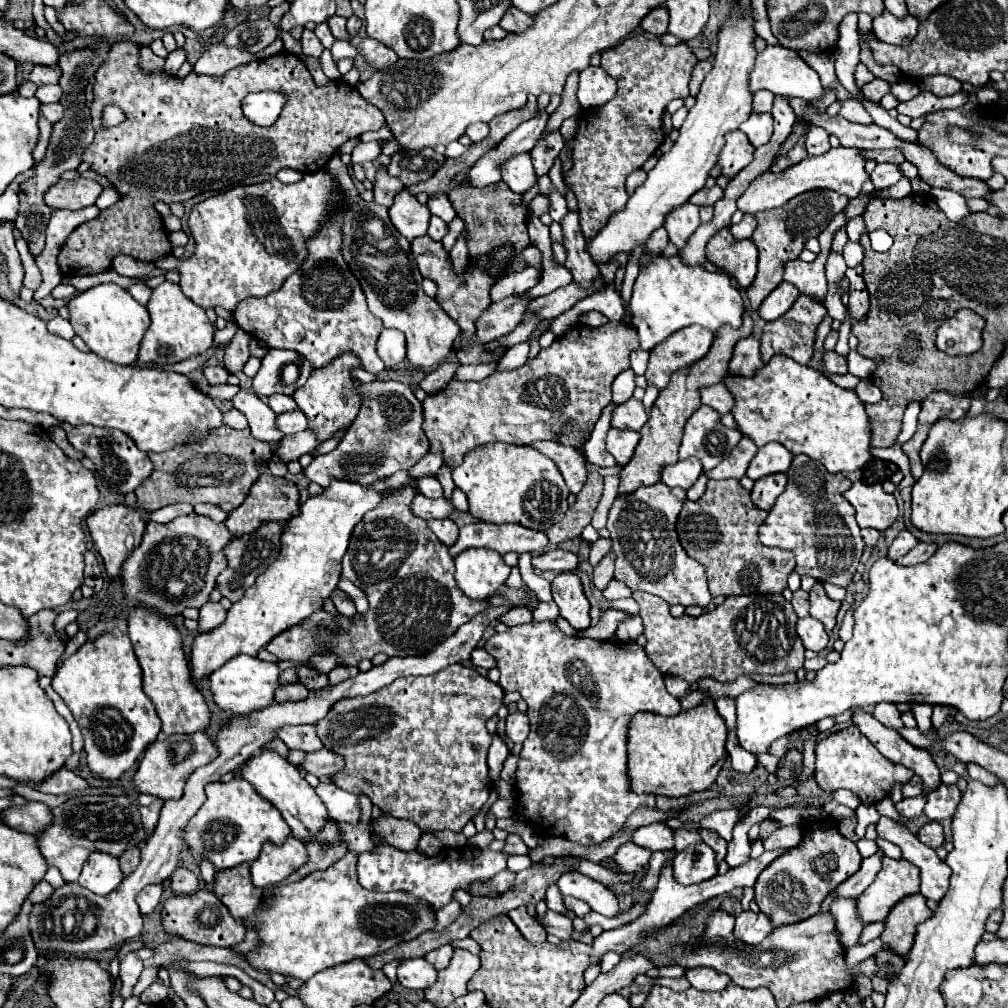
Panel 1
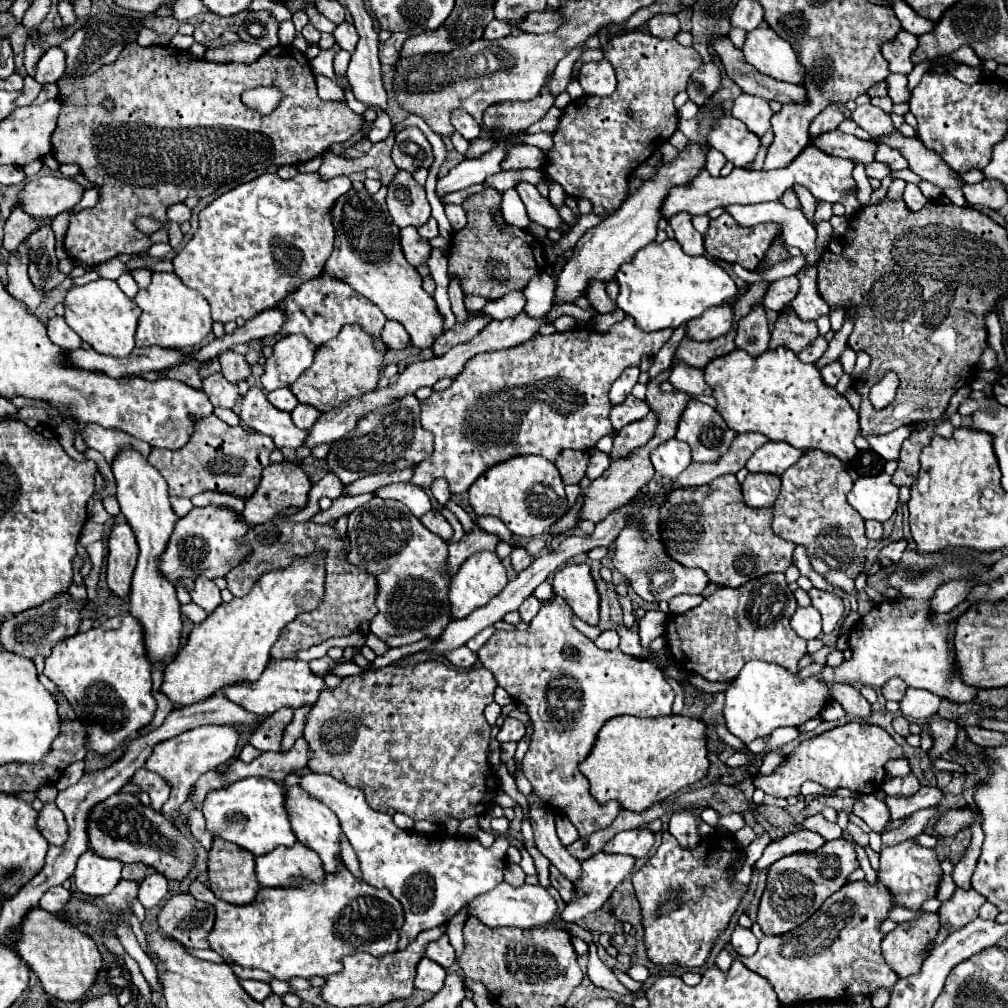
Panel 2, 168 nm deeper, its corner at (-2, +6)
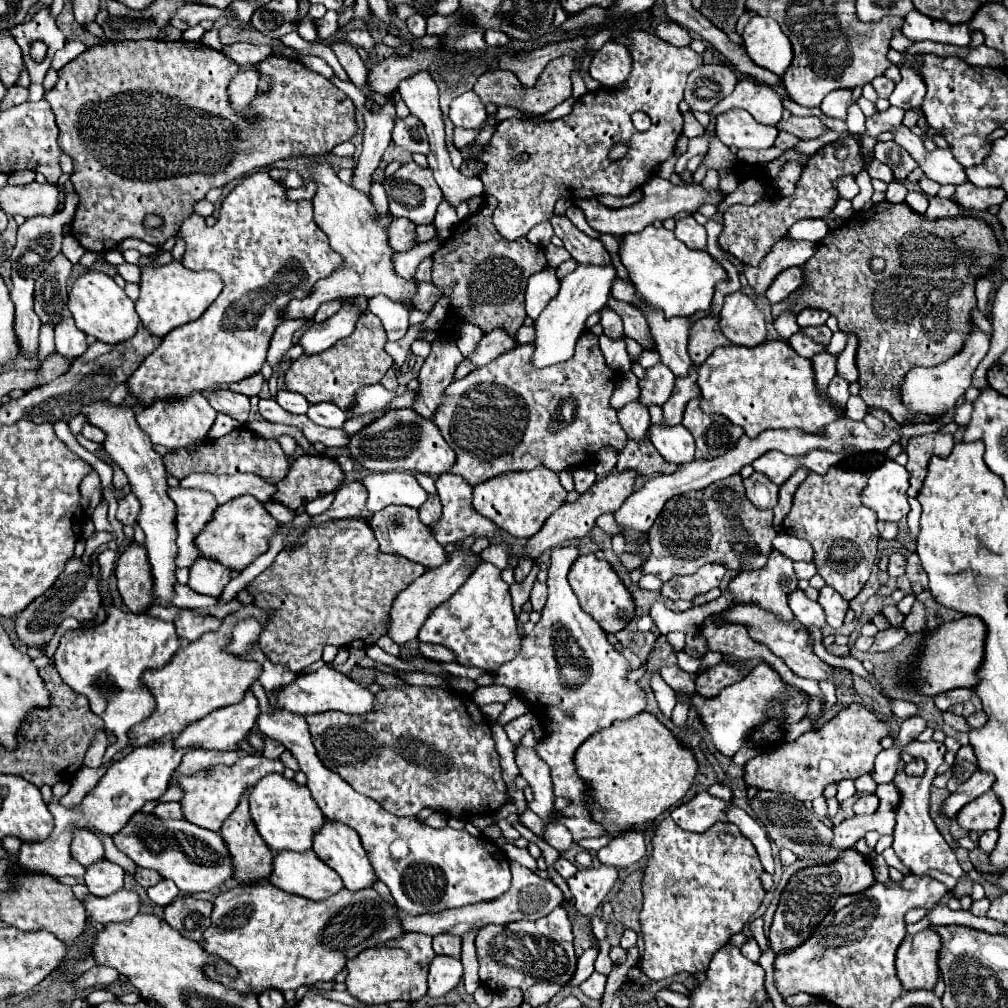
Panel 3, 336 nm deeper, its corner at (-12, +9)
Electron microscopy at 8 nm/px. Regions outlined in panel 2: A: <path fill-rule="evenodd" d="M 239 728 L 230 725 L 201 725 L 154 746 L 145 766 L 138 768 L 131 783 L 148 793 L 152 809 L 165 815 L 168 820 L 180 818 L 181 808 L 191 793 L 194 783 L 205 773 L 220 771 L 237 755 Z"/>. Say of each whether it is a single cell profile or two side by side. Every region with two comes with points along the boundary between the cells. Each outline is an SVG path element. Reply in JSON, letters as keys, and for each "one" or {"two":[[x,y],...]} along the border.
{"A":{"two":[[144,767],[161,775],[170,785],[168,798],[159,812]]}}

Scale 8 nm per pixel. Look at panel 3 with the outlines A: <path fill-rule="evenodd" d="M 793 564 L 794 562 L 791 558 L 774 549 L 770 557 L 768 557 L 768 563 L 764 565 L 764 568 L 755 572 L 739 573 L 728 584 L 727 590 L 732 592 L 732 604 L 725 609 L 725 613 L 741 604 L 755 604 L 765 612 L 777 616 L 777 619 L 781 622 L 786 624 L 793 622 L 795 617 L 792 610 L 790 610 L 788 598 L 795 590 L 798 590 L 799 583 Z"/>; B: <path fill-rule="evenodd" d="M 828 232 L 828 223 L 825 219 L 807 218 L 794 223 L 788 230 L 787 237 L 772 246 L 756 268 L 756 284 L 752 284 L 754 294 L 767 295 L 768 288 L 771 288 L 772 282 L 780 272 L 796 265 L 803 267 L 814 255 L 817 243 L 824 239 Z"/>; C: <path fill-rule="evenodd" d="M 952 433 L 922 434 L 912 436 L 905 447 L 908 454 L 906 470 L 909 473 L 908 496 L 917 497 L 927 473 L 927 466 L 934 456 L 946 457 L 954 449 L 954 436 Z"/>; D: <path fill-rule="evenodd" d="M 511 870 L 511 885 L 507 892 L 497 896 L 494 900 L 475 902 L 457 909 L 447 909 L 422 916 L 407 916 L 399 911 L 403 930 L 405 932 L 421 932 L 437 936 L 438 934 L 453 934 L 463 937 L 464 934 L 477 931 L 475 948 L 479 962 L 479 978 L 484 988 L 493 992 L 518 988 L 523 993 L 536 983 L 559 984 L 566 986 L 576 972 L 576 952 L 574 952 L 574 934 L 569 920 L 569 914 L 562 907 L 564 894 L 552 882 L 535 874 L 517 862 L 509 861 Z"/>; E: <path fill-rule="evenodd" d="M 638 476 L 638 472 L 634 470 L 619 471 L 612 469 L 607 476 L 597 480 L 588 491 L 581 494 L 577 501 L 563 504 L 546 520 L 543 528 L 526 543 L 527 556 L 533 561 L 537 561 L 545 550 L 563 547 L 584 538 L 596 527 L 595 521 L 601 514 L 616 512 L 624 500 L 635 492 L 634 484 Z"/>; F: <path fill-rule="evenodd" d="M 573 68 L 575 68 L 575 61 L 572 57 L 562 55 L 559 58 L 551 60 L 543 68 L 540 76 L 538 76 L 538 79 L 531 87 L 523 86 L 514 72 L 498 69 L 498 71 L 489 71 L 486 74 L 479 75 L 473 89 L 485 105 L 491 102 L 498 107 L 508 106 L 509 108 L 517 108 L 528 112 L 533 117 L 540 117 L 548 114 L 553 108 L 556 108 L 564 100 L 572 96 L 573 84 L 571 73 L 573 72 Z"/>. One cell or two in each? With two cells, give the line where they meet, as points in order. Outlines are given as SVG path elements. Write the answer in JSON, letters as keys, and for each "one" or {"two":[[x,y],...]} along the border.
{"A":"one","B":{"two":[[786,238],[790,240],[808,240],[816,243]]},"C":"one","D":{"two":[[561,906],[533,920],[522,919],[503,925],[492,923],[477,931]]},"E":"one","F":"one"}

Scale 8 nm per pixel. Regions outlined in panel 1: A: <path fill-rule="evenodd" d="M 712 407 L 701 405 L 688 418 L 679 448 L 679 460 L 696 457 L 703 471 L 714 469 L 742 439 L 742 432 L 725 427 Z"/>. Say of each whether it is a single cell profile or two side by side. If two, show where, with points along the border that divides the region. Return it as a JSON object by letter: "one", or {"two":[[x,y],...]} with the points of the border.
{"A":"one"}

